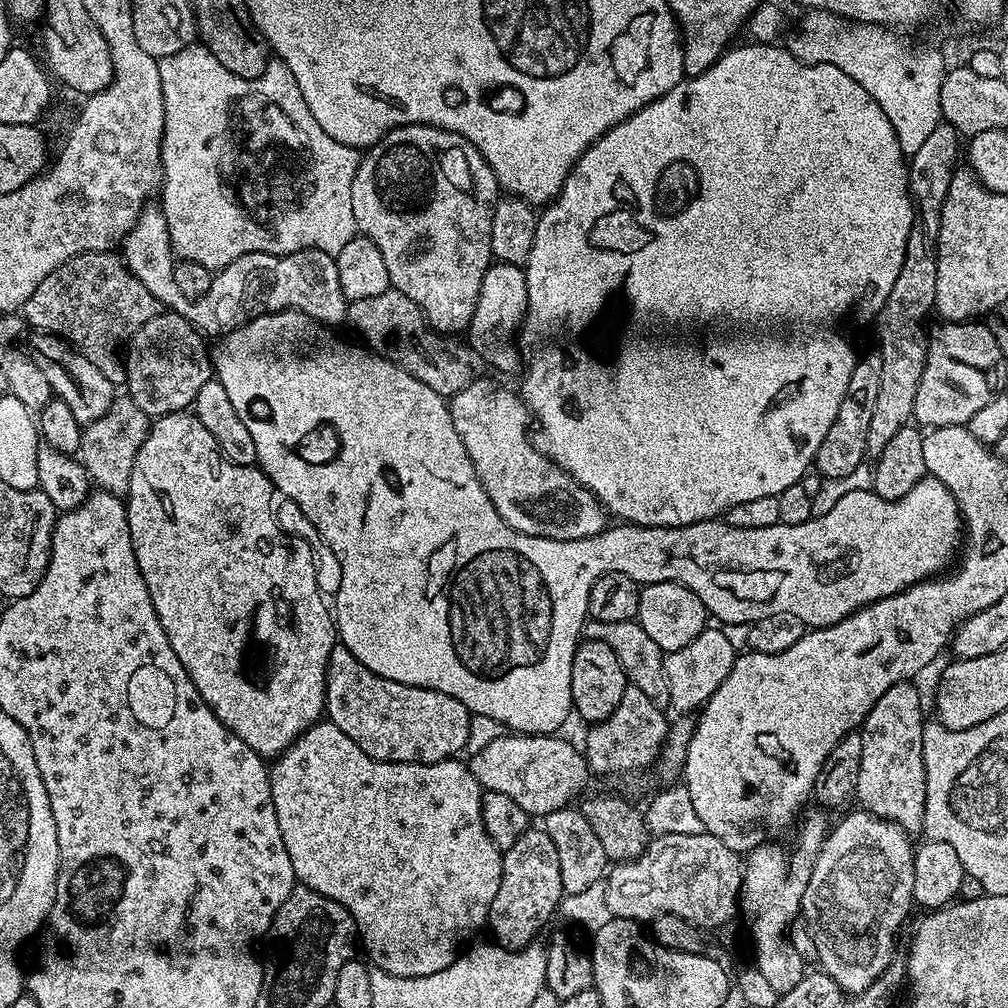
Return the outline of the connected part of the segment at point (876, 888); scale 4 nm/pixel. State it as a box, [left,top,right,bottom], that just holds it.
[800,810,914,994]

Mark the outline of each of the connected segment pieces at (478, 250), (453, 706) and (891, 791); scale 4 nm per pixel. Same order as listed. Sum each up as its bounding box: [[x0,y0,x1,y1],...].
[[350,124,497,334],[324,643,473,764],[854,682,926,806]]

